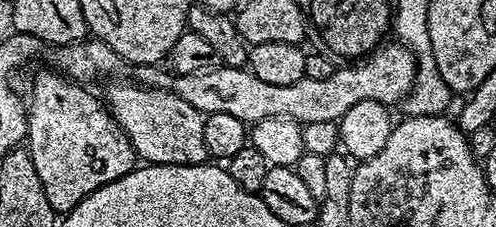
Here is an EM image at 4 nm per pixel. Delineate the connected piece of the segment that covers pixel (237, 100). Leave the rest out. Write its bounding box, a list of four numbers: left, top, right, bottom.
[134,44,418,125]

